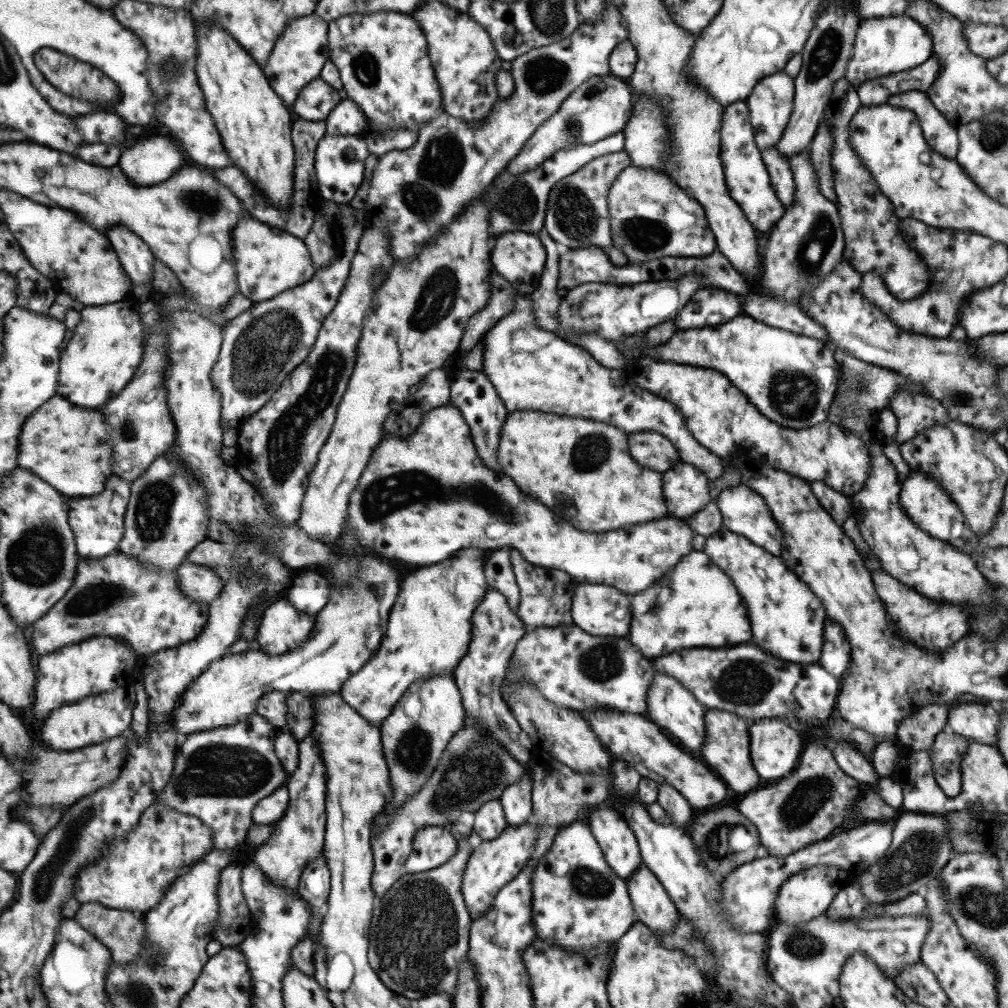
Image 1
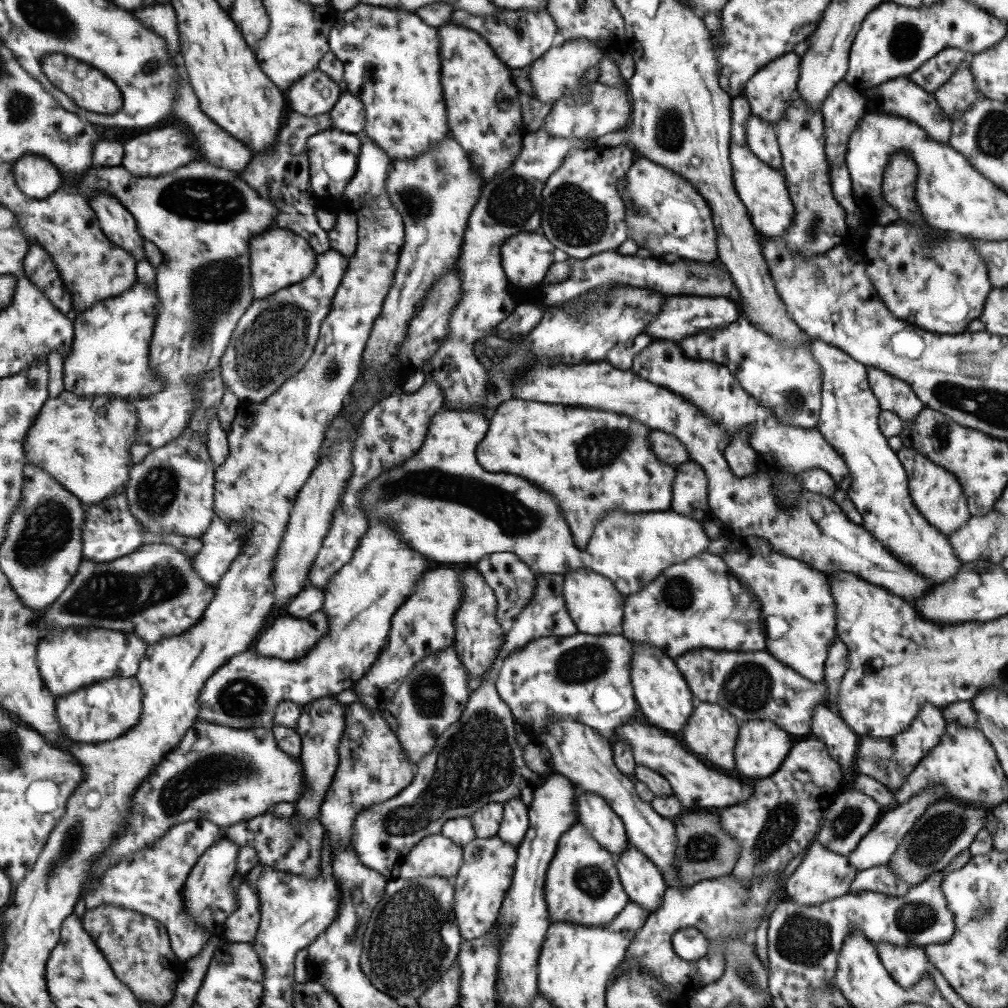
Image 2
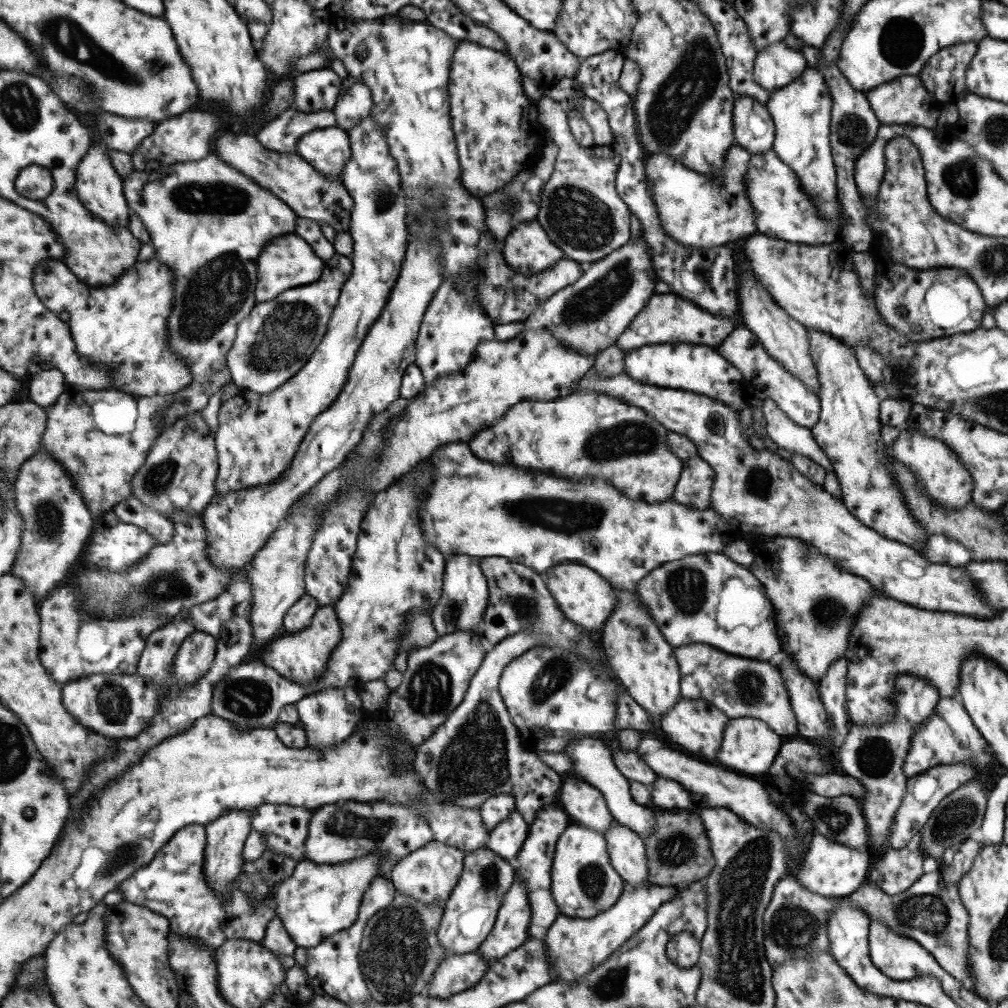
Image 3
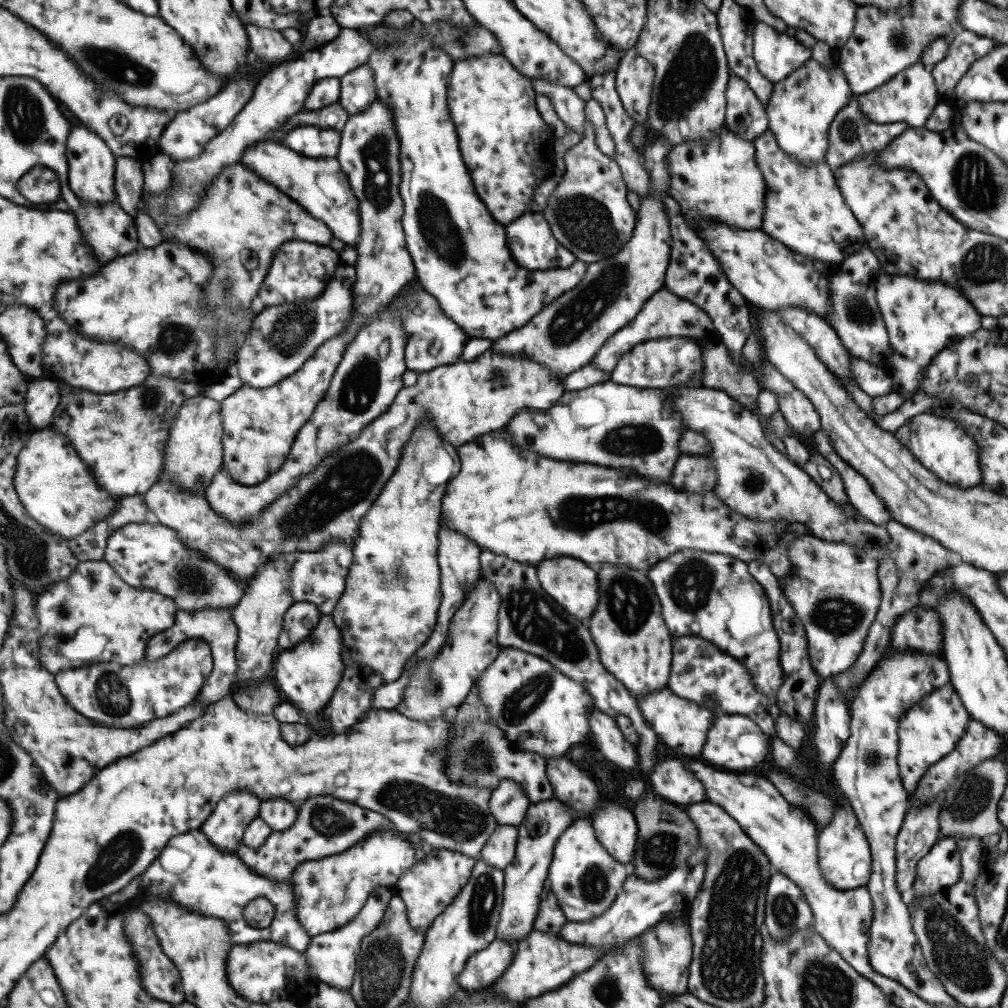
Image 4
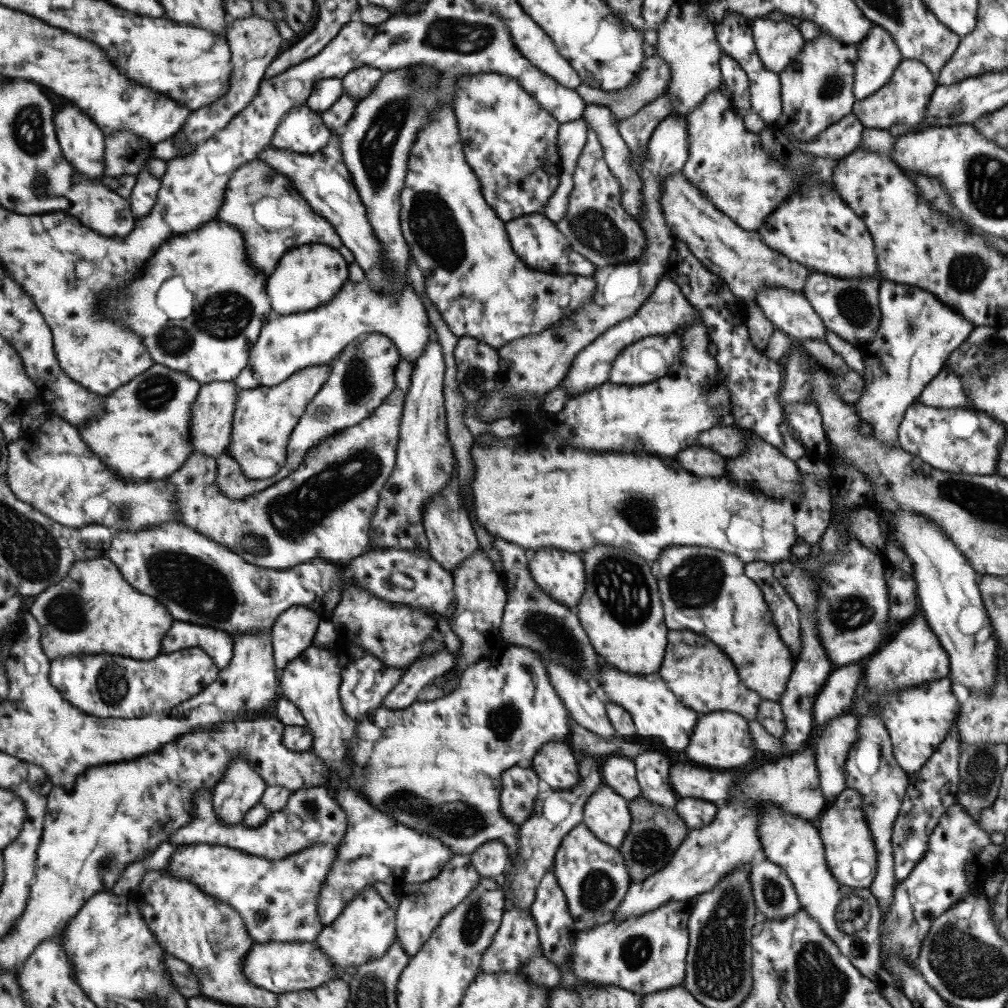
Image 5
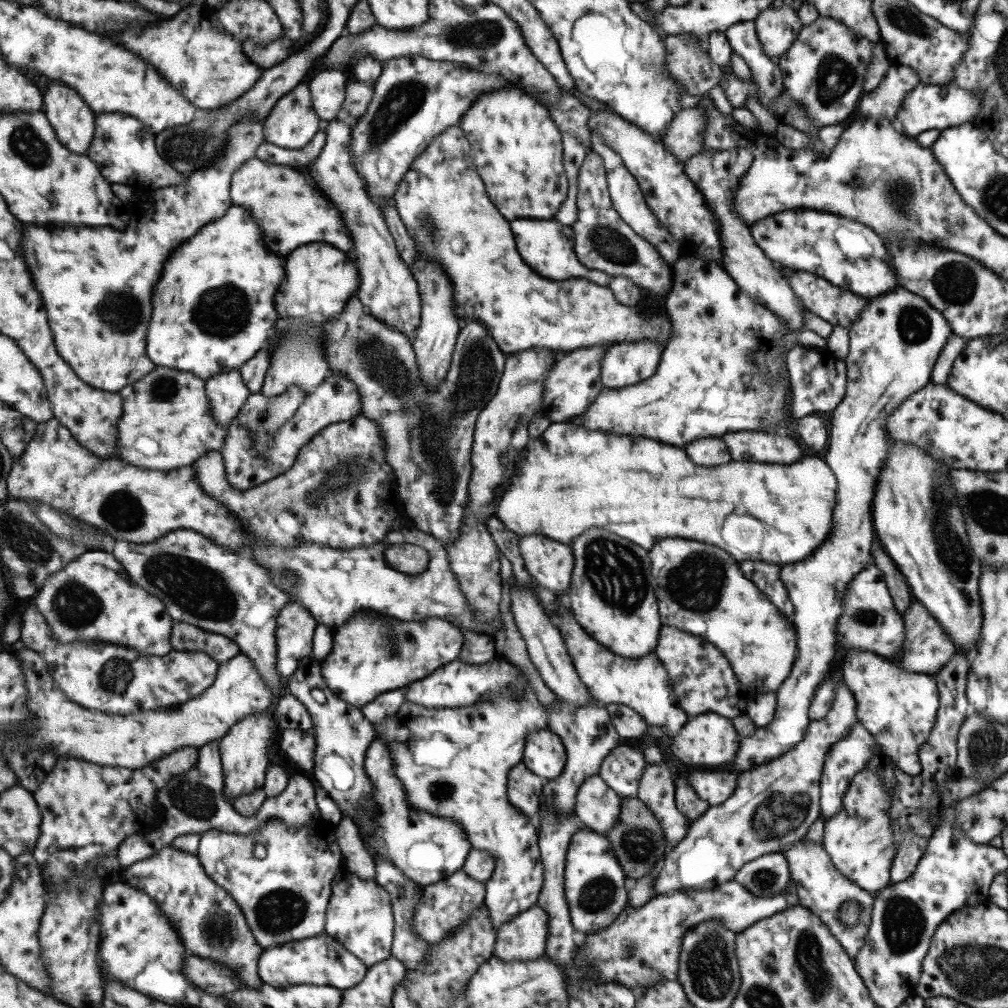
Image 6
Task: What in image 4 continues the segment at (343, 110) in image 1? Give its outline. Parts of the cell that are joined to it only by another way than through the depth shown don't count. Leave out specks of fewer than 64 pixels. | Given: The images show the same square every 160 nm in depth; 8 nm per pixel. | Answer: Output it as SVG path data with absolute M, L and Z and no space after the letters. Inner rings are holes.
M366 64L356 66L338 79L340 83L337 102L348 115L365 110L376 100L372 70Z

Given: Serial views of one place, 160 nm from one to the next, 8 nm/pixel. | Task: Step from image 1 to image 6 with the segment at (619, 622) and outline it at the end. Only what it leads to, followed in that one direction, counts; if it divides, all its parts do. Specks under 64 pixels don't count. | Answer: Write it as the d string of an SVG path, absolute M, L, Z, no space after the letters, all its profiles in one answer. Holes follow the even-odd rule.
M540 534L519 537L520 555L535 584L547 588L554 596L566 594L574 565L569 545Z

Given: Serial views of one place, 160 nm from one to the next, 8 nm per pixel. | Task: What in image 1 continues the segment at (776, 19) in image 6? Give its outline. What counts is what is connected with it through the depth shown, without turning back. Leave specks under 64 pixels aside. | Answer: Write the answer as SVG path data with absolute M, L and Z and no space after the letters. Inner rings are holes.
M781 70L759 80L751 89L749 96L742 102L748 108L748 120L753 129L754 143L760 151L774 146L779 140L792 111L793 97L793 79Z

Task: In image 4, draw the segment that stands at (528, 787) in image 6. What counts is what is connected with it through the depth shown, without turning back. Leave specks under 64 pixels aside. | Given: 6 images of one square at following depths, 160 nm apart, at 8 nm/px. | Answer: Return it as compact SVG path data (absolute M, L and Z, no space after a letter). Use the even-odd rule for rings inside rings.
M503 778L499 782L488 802L489 812L498 825L517 827L531 808L523 789L509 778Z

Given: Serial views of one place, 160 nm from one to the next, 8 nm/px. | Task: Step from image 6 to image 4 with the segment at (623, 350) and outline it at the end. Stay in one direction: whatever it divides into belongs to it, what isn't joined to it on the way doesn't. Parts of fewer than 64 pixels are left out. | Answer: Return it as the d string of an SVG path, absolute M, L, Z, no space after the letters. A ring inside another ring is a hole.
M681 337L657 338L632 346L616 362L608 380L617 385L639 389L673 388L695 383L702 378L702 350L693 340Z

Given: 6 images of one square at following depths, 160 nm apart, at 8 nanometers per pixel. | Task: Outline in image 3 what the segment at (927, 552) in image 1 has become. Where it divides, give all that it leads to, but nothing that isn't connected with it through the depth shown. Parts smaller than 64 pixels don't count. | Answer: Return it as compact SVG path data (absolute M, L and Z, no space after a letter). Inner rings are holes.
M806 328L808 332L808 349L812 358L815 370L817 370L817 385L819 385L818 399L820 409L817 422L810 428L813 440L823 450L832 466L832 472L838 480L843 506L863 526L877 531L883 538L896 540L909 548L917 551L928 539L927 531L913 520L909 507L906 505L901 491L895 484L886 465L886 450L881 442L879 427L879 401L880 398L874 393L872 386L867 381L864 373L854 357L853 350L845 346L839 339L833 338L830 334Z

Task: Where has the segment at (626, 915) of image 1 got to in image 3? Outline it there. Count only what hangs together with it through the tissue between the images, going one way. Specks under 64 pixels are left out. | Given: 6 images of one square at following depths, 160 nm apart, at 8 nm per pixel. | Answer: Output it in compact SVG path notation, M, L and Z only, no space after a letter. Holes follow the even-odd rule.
M571 821L555 843L550 867L550 893L558 914L591 918L613 906L624 885L624 880L610 866L604 836Z

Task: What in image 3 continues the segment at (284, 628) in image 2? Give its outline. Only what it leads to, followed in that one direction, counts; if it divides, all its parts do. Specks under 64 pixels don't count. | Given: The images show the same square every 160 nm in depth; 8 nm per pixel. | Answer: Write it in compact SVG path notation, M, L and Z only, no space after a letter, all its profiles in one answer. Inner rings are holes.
M331 605L319 606L312 624L302 631L290 633L286 630L279 638L271 641L269 646L261 650L262 661L267 666L278 670L290 681L305 685L310 695L316 693L316 684L327 672L327 664L336 644L340 641L340 621Z

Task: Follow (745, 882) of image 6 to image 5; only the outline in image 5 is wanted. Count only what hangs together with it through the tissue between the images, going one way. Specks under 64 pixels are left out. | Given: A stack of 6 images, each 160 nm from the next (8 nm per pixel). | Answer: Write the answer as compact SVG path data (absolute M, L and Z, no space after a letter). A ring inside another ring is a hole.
M764 859L749 866L754 905L766 920L787 918L801 909L792 882L783 869Z

